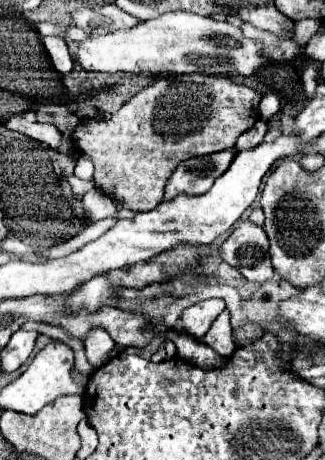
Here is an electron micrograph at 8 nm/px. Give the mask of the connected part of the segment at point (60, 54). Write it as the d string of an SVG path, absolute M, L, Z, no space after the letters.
M47 36L43 38L43 46L47 48L49 56L51 56L51 62L55 66L57 72L61 74L67 74L71 68L73 68L73 58L67 50L67 44L63 38L57 38L57 36Z

